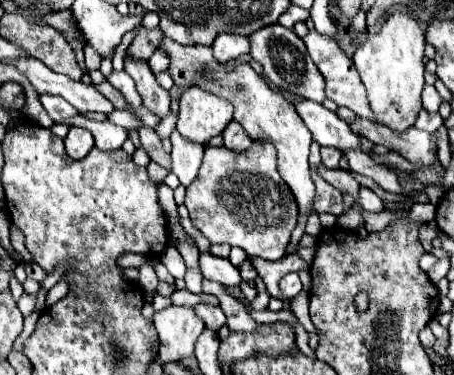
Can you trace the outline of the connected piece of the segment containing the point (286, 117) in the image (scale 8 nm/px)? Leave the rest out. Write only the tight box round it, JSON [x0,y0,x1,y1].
[161,38,315,214]

